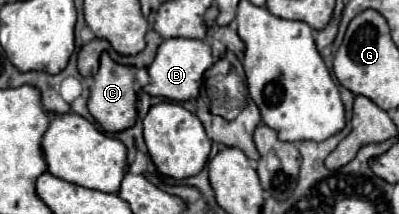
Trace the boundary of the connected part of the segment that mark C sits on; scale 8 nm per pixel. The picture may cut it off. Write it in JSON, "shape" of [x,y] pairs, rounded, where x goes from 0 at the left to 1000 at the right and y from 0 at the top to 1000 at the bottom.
{"shape":[[[258,243],[248,336],[213,364],[226,425],[223,486],[218,486],[223,523],[248,570],[248,589],[263,617],[273,617],[273,626],[318,607],[343,561],[343,505],[338,505],[343,430],[338,430],[338,402],[333,402],[338,393],[338,336],[343,336],[343,318],[333,318],[333,308],[303,308],[303,299],[283,290],[268,243]]]}

